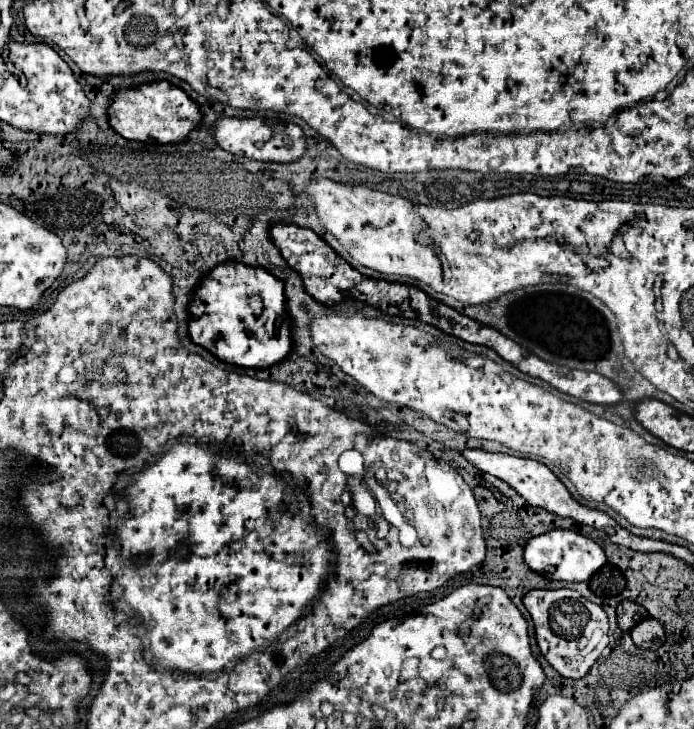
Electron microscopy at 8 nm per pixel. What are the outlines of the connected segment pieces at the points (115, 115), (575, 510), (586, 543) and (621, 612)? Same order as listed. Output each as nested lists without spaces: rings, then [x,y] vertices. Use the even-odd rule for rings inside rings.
[[[156,80],[148,84],[140,84],[126,90],[116,90],[112,96],[112,106],[108,106],[110,126],[120,132],[126,140],[142,140],[142,142],[182,142],[188,132],[200,124],[198,106],[186,96],[184,90],[176,88],[166,80]]]
[[[466,448],[460,452],[470,464],[474,464],[478,470],[486,472],[486,474],[492,474],[500,480],[504,480],[506,484],[510,484],[530,506],[536,506],[536,508],[544,508],[552,514],[558,514],[562,518],[572,518],[576,520],[578,524],[588,524],[588,526],[594,526],[594,528],[616,528],[618,524],[604,512],[600,510],[590,510],[582,504],[578,504],[570,492],[566,490],[566,486],[540,462],[536,460],[526,460],[526,458],[518,458],[518,456],[510,456],[510,454],[500,454],[500,452],[486,452],[486,450],[480,450],[480,448]]]
[[[550,530],[546,534],[534,536],[524,546],[524,562],[530,570],[550,578],[550,580],[566,580],[566,582],[582,582],[588,580],[596,570],[606,564],[604,550],[590,538],[580,536],[572,530]]]
[[[622,600],[616,606],[616,614],[618,614],[618,626],[622,630],[632,630],[638,622],[642,622],[644,618],[648,618],[648,612],[644,606],[632,602],[632,600]]]

